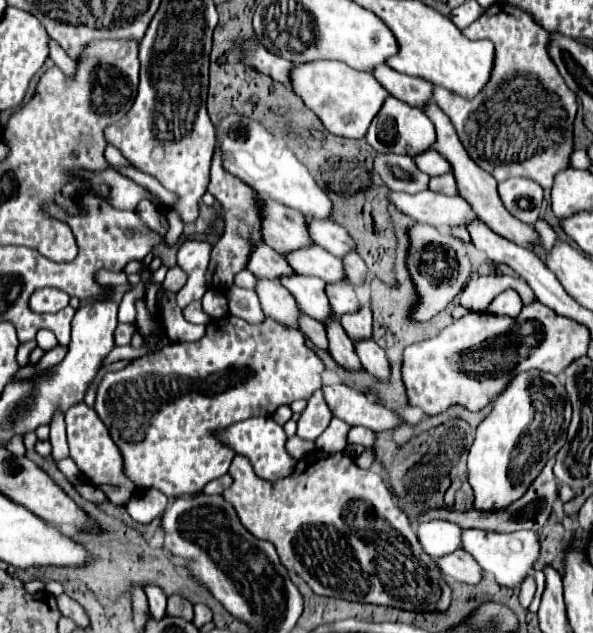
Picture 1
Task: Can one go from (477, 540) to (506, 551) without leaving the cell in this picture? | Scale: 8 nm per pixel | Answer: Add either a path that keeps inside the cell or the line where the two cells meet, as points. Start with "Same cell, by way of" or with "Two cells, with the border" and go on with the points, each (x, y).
Same cell, by way of (492, 547)

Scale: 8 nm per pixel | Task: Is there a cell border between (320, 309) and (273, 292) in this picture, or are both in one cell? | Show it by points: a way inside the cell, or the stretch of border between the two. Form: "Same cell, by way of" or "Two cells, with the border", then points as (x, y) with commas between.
Two cells, with the border (279, 282), (294, 296), (294, 299), (296, 299), (296, 303), (298, 303), (298, 307), (301, 309), (301, 312)

